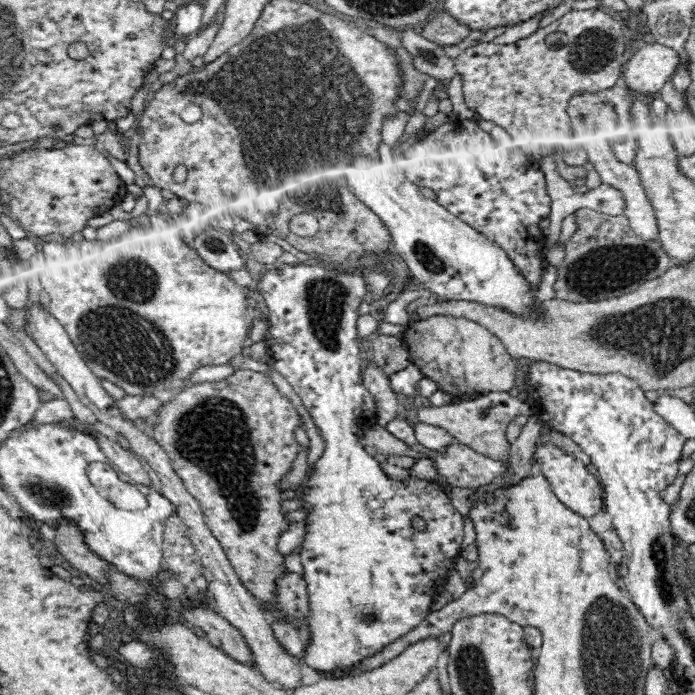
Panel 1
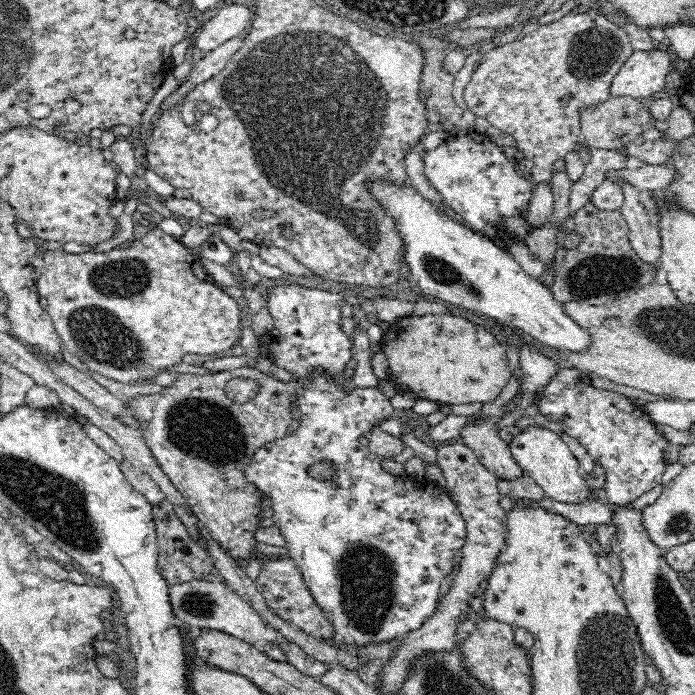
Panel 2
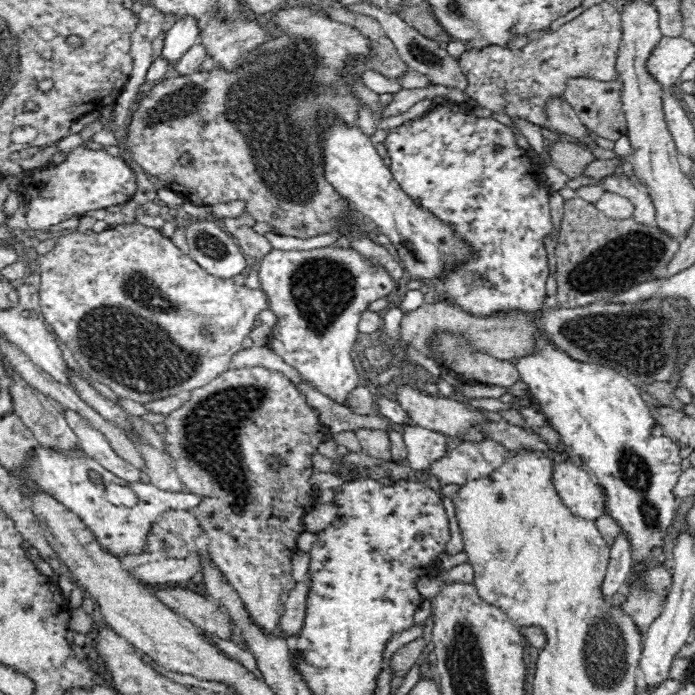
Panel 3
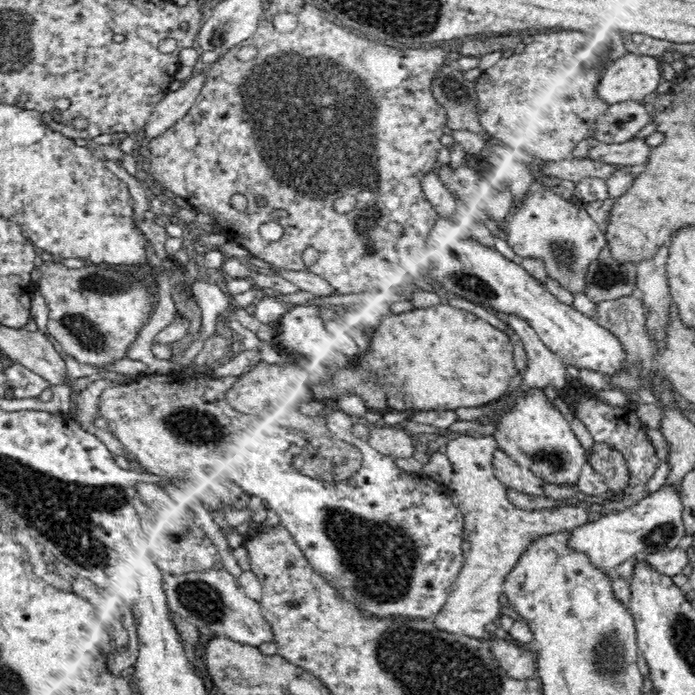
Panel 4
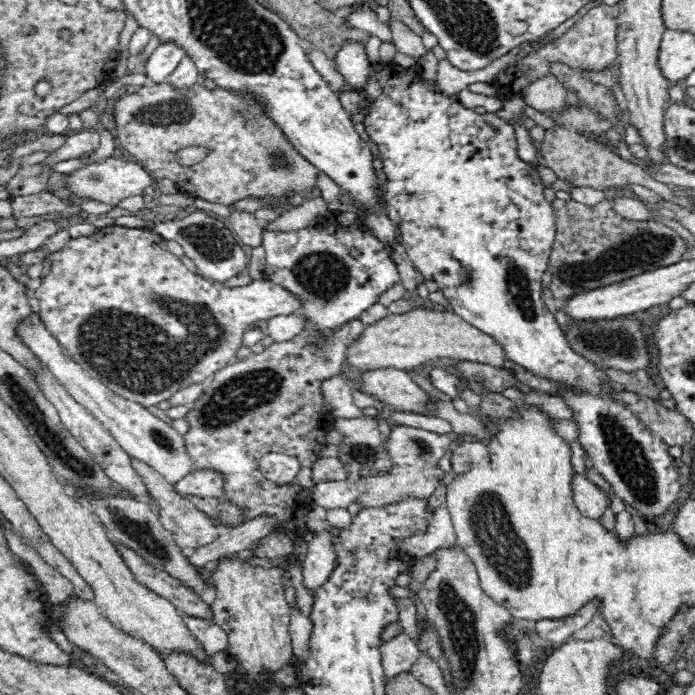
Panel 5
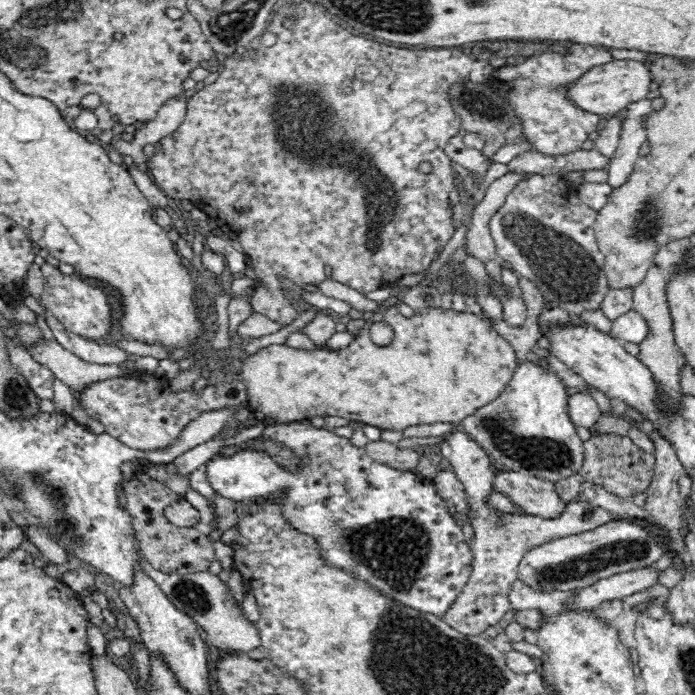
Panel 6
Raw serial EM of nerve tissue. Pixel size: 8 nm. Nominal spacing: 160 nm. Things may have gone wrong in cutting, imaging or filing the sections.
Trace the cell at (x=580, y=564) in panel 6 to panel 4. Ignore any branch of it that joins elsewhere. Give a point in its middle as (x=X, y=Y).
(x=655, y=524)

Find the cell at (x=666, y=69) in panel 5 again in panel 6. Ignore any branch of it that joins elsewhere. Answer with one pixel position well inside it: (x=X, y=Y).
(x=606, y=90)

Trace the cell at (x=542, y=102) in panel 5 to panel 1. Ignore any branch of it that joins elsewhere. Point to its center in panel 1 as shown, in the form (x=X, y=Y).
(x=643, y=219)

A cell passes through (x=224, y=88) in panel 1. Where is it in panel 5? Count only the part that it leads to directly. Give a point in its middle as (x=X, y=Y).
(x=250, y=157)

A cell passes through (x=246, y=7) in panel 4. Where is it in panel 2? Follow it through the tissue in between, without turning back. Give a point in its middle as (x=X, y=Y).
(x=231, y=23)

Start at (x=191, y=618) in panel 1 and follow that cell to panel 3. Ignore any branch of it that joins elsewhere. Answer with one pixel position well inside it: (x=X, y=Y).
(x=195, y=607)

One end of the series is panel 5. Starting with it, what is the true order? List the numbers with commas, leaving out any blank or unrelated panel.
5, 3, 1, 2, 4, 6

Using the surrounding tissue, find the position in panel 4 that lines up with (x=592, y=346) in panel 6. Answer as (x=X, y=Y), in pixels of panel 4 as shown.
(x=595, y=342)

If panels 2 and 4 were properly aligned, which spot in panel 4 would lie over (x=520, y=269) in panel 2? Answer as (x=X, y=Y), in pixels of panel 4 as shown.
(x=523, y=265)

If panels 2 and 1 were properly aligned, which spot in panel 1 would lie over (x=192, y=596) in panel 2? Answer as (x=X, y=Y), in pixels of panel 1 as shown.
(x=196, y=595)

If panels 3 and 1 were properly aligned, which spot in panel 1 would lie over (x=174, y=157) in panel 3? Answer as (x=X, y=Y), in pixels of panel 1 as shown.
(x=170, y=158)

